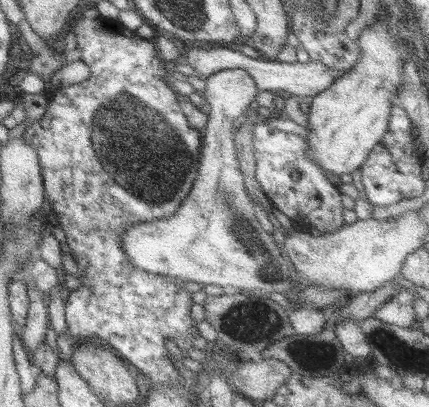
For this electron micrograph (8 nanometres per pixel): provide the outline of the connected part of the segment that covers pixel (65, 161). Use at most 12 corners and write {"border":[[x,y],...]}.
{"border":[[72,29],[89,78],[21,139],[84,278],[66,333],[151,385],[199,333],[181,280],[127,261],[177,212],[201,132],[153,39]]}

